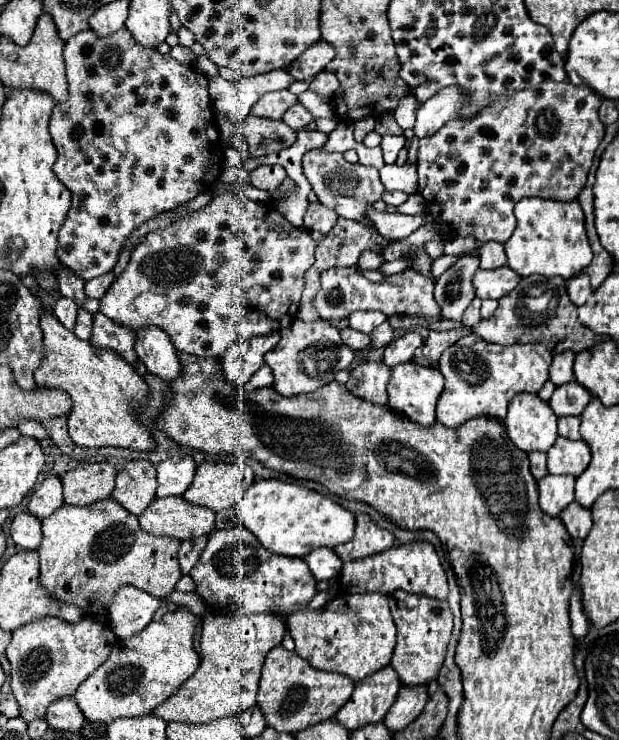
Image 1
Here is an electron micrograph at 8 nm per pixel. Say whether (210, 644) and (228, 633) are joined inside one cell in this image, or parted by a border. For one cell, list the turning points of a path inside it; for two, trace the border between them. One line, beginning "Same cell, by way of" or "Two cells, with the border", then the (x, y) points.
Same cell, by way of (220, 641)

